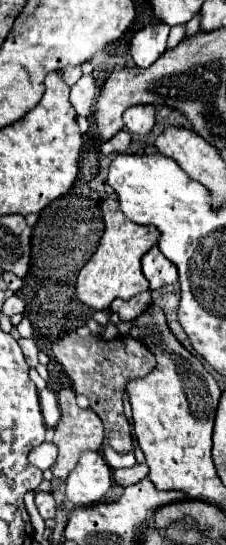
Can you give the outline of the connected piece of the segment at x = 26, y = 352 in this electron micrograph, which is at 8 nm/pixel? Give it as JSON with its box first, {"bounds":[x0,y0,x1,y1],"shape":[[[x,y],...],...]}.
{"bounds":[19,338,39,368],"shape":[[[21,338],[19,340],[19,346],[21,346],[21,350],[23,350],[23,356],[25,356],[25,360],[27,360],[27,364],[31,366],[31,368],[35,368],[39,362],[37,362],[37,346],[35,346],[35,342],[33,340],[25,340],[25,338]]]}

